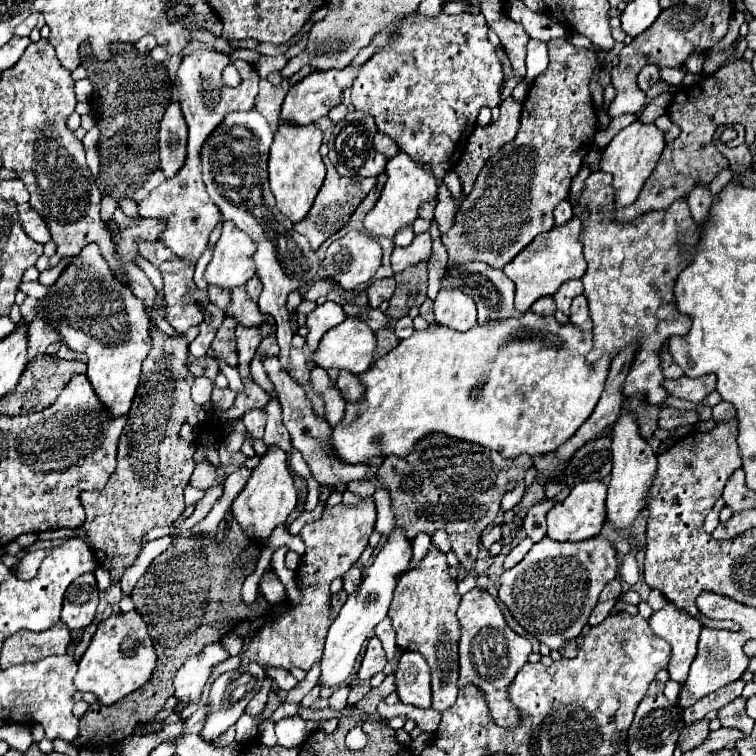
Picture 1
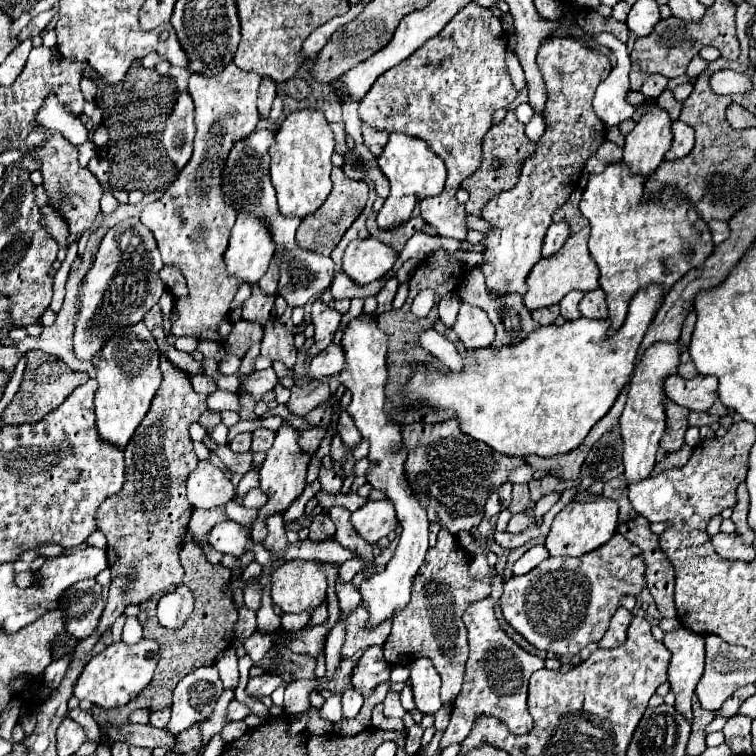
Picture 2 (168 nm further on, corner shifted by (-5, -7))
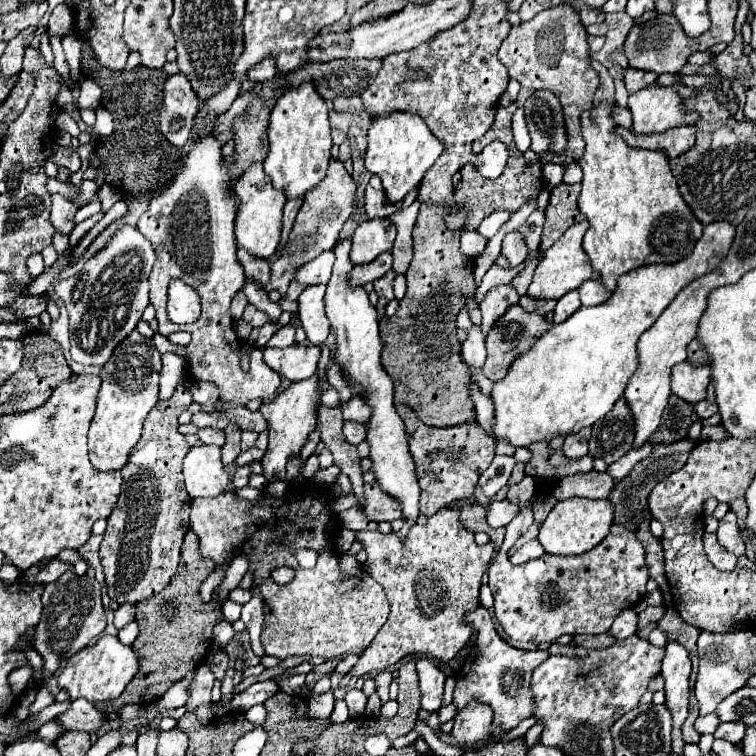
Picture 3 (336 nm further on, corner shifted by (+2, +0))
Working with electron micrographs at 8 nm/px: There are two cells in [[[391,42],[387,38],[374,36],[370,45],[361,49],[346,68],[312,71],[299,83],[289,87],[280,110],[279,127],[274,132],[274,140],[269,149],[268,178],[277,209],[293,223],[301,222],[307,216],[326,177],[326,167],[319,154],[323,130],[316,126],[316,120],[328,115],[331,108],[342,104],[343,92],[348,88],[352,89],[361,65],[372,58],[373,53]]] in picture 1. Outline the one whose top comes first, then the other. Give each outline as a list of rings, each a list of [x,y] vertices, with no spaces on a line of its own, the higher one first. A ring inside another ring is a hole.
[[[374,36],[370,45],[361,49],[358,56],[346,68],[312,71],[299,81],[299,83],[289,87],[282,104],[282,110],[280,110],[280,121],[286,121],[290,125],[305,126],[314,124],[319,118],[328,115],[331,108],[342,104],[343,92],[348,88],[352,89],[356,74],[358,74],[358,69],[360,69],[361,65],[372,58],[373,53],[378,52],[380,48],[387,47],[391,42],[392,40],[387,40],[387,38]]]
[[[279,121],[274,132],[268,157],[270,190],[275,197],[276,207],[293,223],[301,222],[313,207],[317,193],[326,177],[326,167],[319,148],[323,143],[323,130],[316,124],[298,126]]]

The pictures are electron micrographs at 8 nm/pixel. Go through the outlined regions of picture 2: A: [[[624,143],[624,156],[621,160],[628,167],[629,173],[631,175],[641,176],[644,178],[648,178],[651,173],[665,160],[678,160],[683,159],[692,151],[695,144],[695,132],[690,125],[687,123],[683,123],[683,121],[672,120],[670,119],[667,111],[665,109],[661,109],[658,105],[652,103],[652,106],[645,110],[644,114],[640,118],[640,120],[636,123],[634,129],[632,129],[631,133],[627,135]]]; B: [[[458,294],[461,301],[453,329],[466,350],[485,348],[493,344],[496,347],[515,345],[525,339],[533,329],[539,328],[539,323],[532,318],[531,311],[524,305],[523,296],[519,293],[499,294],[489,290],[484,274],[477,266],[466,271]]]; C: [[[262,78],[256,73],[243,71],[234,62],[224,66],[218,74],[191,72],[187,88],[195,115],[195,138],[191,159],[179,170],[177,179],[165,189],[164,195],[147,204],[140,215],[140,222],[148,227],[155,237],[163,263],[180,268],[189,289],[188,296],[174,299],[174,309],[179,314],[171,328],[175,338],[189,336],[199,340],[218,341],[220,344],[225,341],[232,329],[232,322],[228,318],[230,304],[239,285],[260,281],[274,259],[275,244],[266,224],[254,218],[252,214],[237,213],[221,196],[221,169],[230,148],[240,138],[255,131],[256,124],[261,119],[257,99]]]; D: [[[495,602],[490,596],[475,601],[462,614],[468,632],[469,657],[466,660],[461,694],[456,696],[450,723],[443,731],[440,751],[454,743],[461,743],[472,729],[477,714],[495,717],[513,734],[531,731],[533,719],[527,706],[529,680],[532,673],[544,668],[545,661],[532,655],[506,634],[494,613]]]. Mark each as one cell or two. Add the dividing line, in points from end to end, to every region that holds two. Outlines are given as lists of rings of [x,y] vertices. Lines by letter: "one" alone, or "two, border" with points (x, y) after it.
A: two, border (673, 120), (670, 125), (672, 137), (670, 146), (664, 156), (665, 159)
B: two, border (461, 300), (463, 299), (477, 306), (485, 313), (495, 330), (493, 343)
C: two, border (238, 213), (228, 234), (227, 246), (223, 253), (223, 263), (224, 271), (240, 284)
D: one

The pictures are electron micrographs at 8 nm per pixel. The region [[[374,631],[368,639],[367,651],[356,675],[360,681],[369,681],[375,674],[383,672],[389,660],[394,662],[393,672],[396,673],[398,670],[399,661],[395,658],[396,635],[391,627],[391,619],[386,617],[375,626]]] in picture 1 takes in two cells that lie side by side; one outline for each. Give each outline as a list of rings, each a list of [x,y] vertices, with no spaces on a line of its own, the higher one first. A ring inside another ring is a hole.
[[[386,617],[382,622],[379,622],[379,624],[375,626],[374,631],[374,636],[379,638],[381,645],[383,645],[386,660],[394,662],[395,666],[393,666],[393,672],[396,673],[399,661],[395,658],[395,652],[397,652],[396,635],[391,627],[391,619]]]
[[[374,634],[369,637],[366,647],[367,651],[363,656],[361,668],[359,668],[356,675],[356,678],[359,678],[360,681],[369,681],[375,674],[383,672],[383,668],[388,662],[383,645]]]

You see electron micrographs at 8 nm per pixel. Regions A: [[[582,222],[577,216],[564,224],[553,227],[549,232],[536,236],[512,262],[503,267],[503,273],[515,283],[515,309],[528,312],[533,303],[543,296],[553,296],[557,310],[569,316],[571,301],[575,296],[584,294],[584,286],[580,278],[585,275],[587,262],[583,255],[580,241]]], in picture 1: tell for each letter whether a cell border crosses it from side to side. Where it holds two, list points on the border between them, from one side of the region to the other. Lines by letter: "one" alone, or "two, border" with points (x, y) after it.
A: two, border (579, 279), (568, 279), (553, 295)

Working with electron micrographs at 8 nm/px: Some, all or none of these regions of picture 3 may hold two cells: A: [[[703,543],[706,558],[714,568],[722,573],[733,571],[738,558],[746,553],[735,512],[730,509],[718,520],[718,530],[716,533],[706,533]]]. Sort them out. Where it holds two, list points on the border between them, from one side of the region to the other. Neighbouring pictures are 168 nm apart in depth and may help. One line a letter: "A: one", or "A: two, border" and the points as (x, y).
A: two, border (716, 533), (717, 542), (737, 558)

